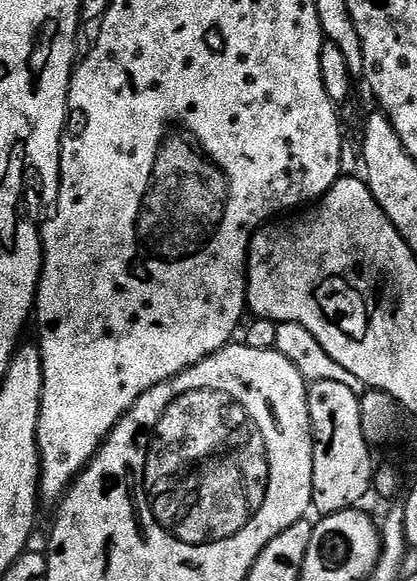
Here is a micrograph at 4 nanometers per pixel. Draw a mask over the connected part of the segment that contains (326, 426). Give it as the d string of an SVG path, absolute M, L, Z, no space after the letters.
M341 381L312 382L307 394L315 434L311 506L320 516L358 508L373 487L377 463L371 460L373 447L362 432L360 396L353 388Z

